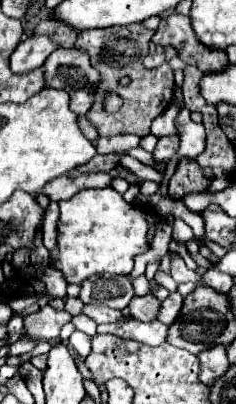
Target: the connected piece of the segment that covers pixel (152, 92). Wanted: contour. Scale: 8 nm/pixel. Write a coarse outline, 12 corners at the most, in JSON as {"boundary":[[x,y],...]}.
{"boundary":[[90,29],[74,49],[100,73],[96,93],[122,109],[92,103],[100,135],[150,135],[174,97],[172,69],[146,69],[152,31]]}

